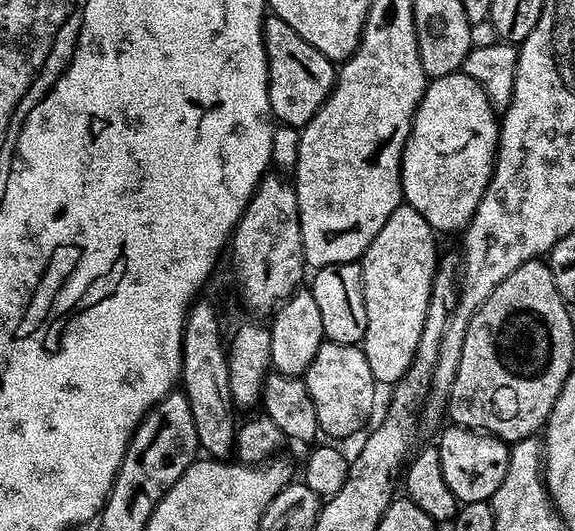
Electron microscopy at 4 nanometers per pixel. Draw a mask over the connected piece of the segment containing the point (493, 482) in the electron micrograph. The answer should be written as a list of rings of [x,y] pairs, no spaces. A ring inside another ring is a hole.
[[[449,425],[436,446],[439,449],[439,461],[443,465],[443,481],[447,481],[447,489],[455,493],[458,504],[493,499],[495,489],[503,485],[503,477],[507,477],[509,472],[510,444],[483,431]]]

